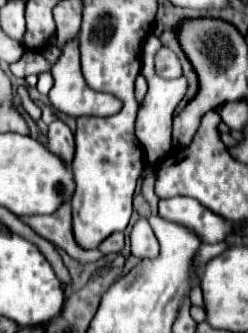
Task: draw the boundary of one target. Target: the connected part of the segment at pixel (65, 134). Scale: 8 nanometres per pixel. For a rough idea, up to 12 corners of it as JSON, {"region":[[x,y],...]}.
{"region":[[65,122],[49,124],[47,148],[71,162],[75,144]]}

